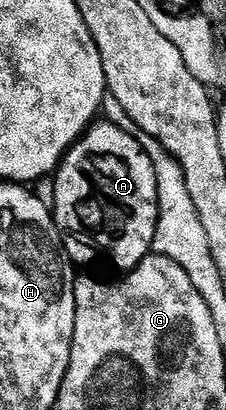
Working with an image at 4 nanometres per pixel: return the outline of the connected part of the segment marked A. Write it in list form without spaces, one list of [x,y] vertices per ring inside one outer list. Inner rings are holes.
[[[92,123],[80,136],[54,173],[53,215],[68,237],[76,236],[91,248],[83,256],[85,263],[104,260],[119,274],[126,274],[143,262],[155,242],[159,225],[157,164],[125,129],[99,123]]]

